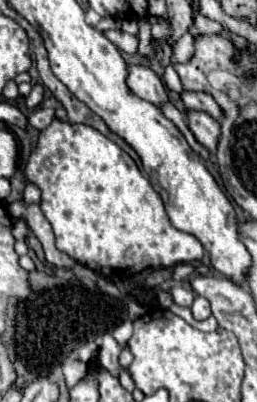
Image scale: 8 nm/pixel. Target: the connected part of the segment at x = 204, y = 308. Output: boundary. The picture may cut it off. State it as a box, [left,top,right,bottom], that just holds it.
[190,297,212,321]

